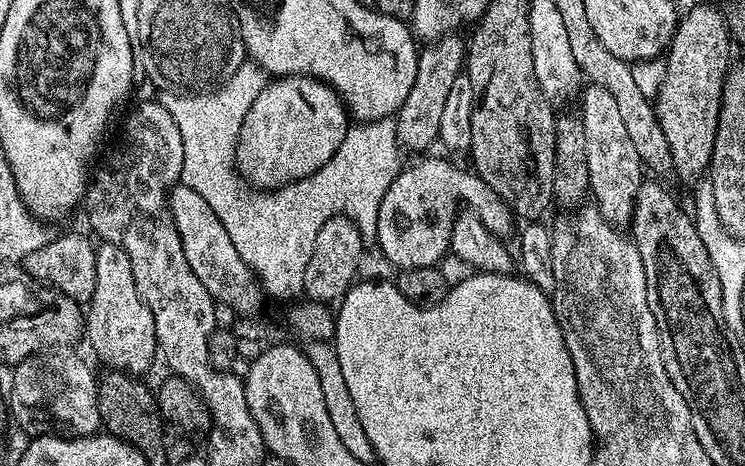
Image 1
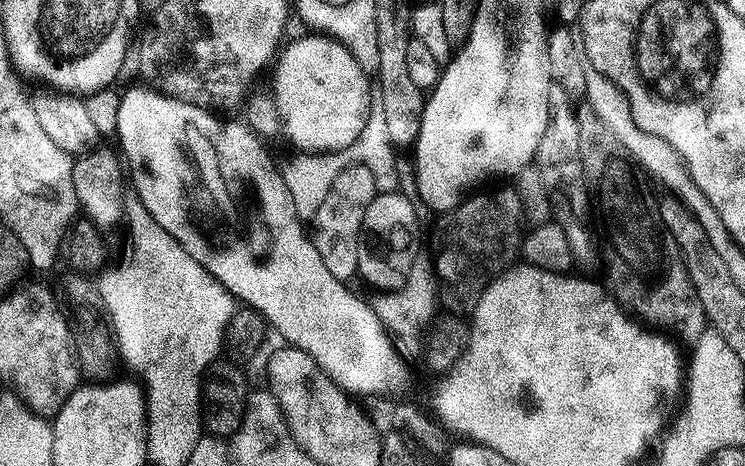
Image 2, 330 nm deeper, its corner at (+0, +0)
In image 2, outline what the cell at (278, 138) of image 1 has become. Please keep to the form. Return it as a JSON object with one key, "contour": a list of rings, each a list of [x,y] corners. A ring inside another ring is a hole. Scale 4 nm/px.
{"contour":[[[305,34],[293,39],[289,44],[292,45],[288,49],[285,47],[275,61],[276,81],[270,85],[276,98],[276,111],[282,132],[288,135],[289,142],[296,147],[293,149],[304,154],[344,152],[359,138],[368,121],[370,76],[363,72],[362,66],[346,46],[342,46],[337,40],[331,40],[328,36]]]}

